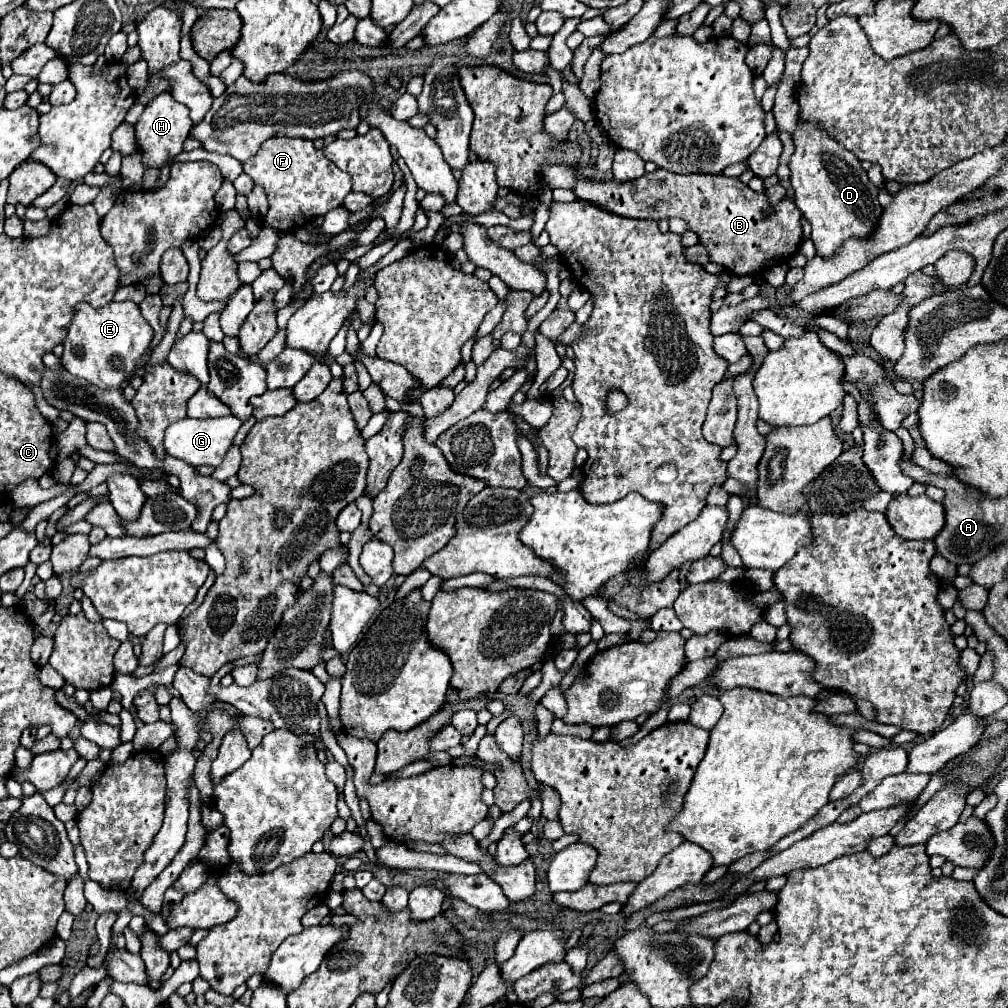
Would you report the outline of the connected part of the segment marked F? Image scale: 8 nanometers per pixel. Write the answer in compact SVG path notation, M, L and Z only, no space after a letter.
M270 138L266 140L258 154L244 162L244 172L262 186L270 210L264 216L262 224L276 228L278 232L290 232L302 228L318 216L324 216L328 210L340 206L346 194L352 190L352 182L344 170L334 162L328 162L322 150L316 150L312 140L306 138Z

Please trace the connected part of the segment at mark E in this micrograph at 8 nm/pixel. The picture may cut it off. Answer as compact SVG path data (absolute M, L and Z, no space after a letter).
M110 302L102 308L78 304L74 320L64 340L62 366L76 378L102 390L118 390L122 382L134 372L136 362L148 354L154 330L140 314L134 302Z

